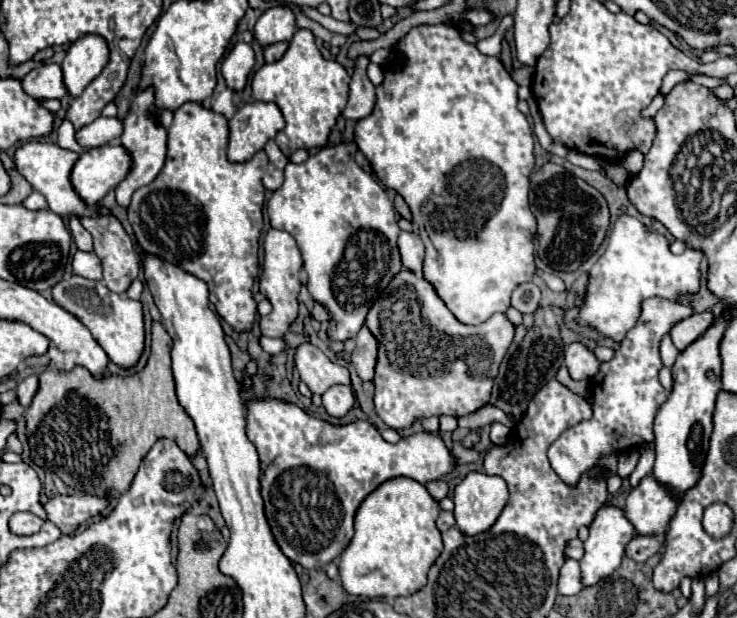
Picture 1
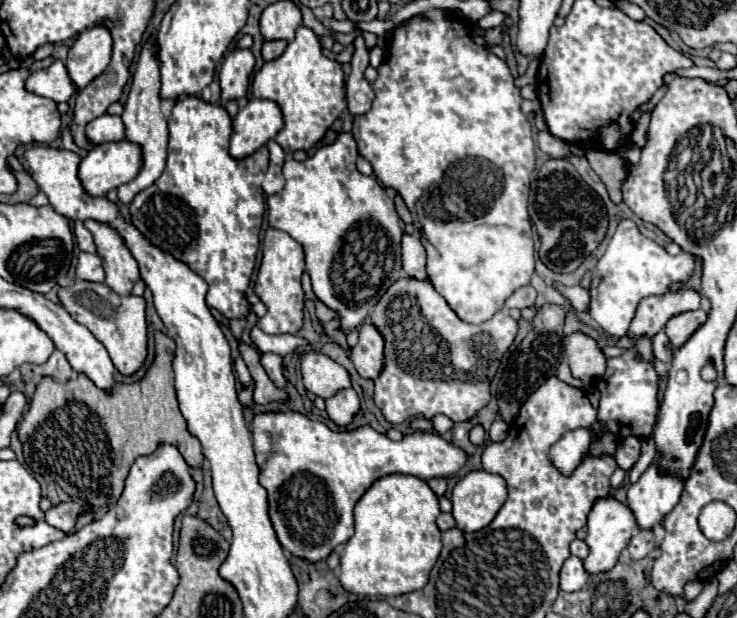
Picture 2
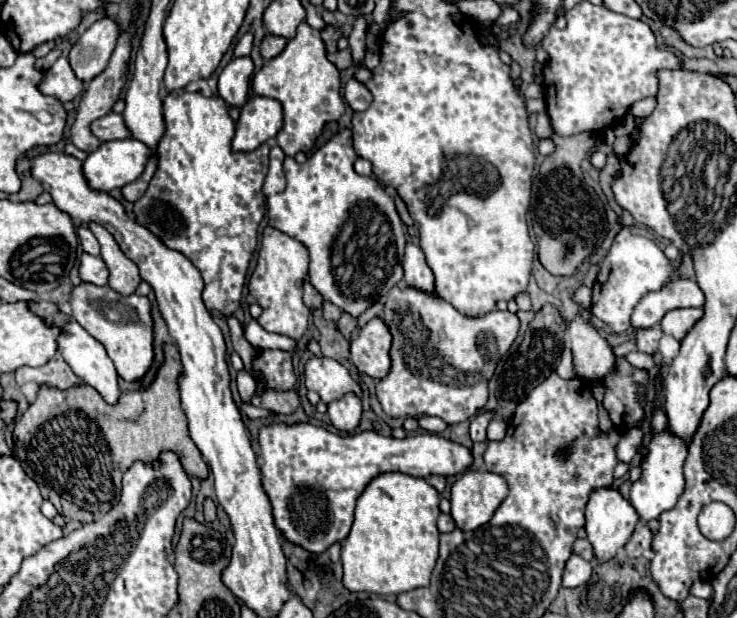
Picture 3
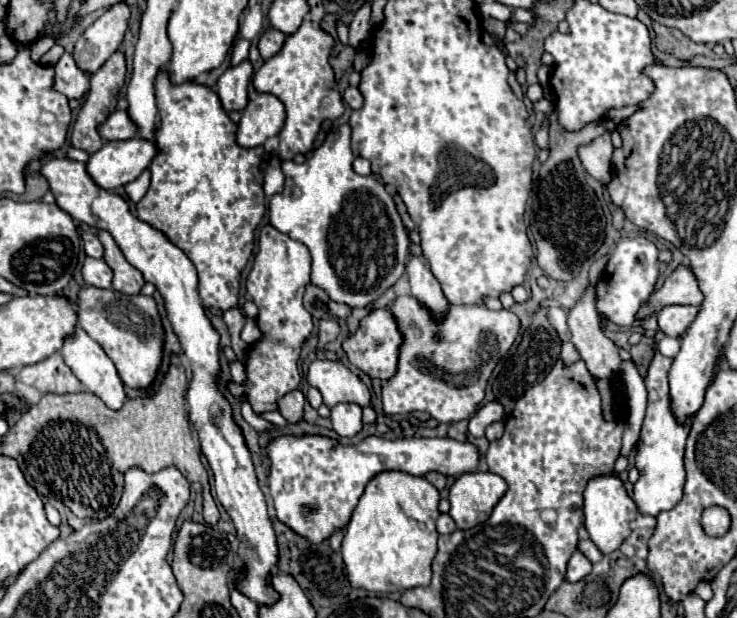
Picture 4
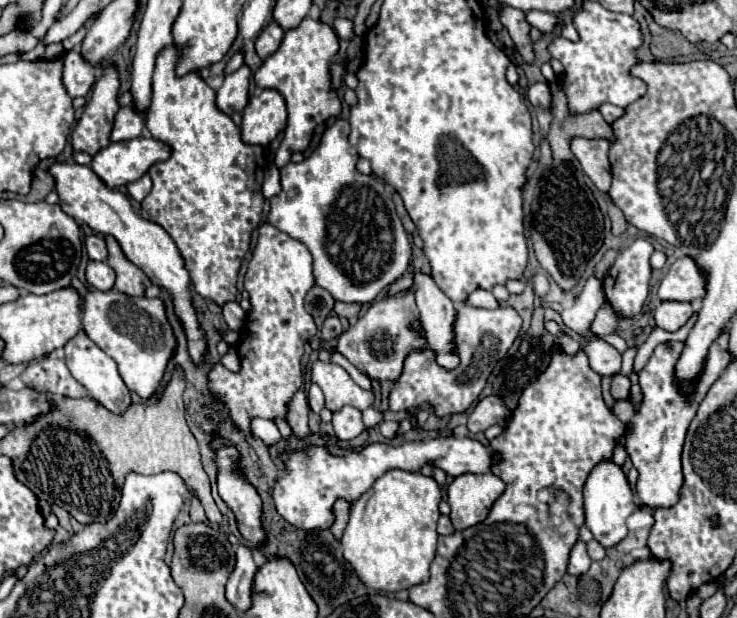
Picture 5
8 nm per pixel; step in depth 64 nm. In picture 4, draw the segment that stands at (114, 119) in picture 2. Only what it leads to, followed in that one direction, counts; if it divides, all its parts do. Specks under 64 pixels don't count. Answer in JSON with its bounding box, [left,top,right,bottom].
[98,110,138,140]

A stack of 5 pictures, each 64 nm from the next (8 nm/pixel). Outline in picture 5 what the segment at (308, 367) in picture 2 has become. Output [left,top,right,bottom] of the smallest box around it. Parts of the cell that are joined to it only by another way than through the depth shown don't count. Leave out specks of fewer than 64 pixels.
[310,360,374,412]

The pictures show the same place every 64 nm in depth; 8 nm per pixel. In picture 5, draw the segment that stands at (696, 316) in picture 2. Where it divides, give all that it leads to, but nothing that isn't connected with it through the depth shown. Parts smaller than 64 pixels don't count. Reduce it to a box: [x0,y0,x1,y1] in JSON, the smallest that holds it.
[656,302,694,332]

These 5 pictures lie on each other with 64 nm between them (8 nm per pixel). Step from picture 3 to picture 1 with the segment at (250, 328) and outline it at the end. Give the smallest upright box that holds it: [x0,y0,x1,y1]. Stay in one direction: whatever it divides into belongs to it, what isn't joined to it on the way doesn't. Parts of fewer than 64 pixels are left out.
[260,336,284,354]

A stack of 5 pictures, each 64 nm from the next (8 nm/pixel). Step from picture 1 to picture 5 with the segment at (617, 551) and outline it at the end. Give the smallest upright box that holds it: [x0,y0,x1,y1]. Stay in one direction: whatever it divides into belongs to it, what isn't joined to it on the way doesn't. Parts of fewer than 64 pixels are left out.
[584,460,636,548]

